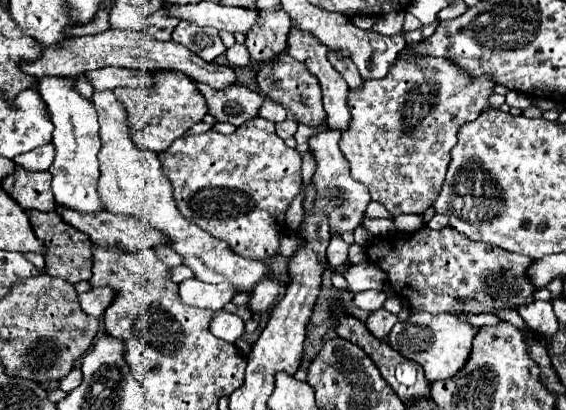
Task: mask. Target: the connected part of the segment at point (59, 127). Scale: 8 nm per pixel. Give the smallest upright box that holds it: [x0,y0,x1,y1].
[41,76,107,214]

